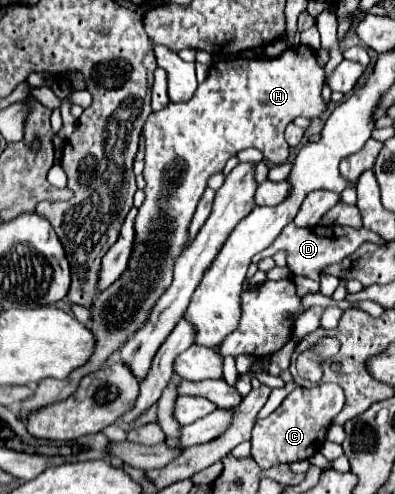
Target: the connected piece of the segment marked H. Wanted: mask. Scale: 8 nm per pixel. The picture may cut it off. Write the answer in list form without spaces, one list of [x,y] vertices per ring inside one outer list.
[[[303,44],[291,46],[279,58],[271,58],[271,60],[247,60],[241,56],[219,60],[211,64],[209,76],[205,78],[205,82],[199,84],[195,96],[189,102],[179,102],[179,104],[171,102],[167,108],[153,112],[147,118],[147,124],[143,126],[143,136],[145,136],[143,178],[147,182],[145,202],[139,208],[139,214],[135,218],[135,242],[133,242],[133,252],[131,252],[127,270],[121,274],[121,278],[115,284],[111,284],[111,288],[99,292],[93,300],[91,332],[95,336],[95,350],[87,360],[87,364],[71,372],[71,376],[67,376],[65,380],[57,380],[57,378],[41,380],[35,390],[35,396],[25,400],[21,406],[21,414],[19,414],[21,420],[27,418],[27,412],[33,412],[43,404],[53,404],[55,400],[65,400],[67,396],[71,396],[85,374],[105,368],[107,360],[127,342],[127,338],[147,322],[155,302],[163,296],[163,292],[169,288],[173,280],[175,260],[189,246],[187,230],[195,214],[195,208],[199,204],[199,198],[207,188],[207,180],[213,174],[221,172],[225,168],[225,162],[243,148],[257,148],[263,152],[267,162],[283,164],[289,156],[289,146],[283,138],[287,124],[293,122],[297,116],[307,116],[307,118],[321,116],[321,112],[327,108],[327,102],[323,102],[321,98],[323,76],[325,76],[325,68],[319,64],[315,50]]]

